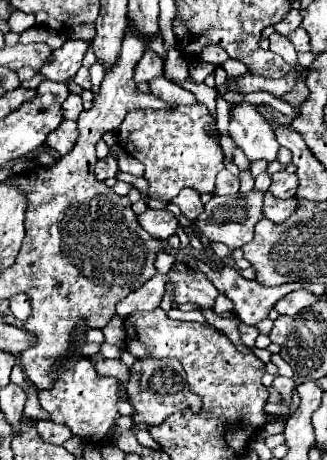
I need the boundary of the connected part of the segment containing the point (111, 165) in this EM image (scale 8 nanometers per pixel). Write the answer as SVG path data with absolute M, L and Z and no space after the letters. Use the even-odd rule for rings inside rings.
M109 153L105 159L99 159L97 165L95 165L95 177L99 181L105 181L109 177L115 177L117 175L117 155Z

